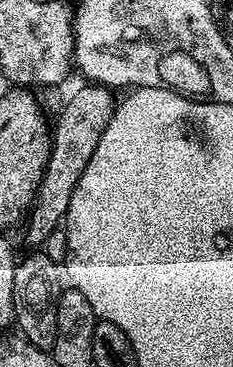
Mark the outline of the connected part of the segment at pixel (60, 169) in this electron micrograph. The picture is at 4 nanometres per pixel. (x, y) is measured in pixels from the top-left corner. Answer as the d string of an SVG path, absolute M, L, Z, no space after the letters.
M83 83L83 86L68 99L59 113L59 118L54 118L51 130L51 154L49 163L43 172L43 178L39 184L39 190L35 193L35 202L31 204L30 210L25 218L27 225L27 241L31 247L43 247L47 240L55 233L55 228L64 224L69 211L69 199L73 199L73 191L85 175L85 167L89 167L89 159L93 159L93 151L97 151L97 143L101 143L101 135L105 135L105 127L109 127L109 119L113 119L117 97L106 85L92 85Z

